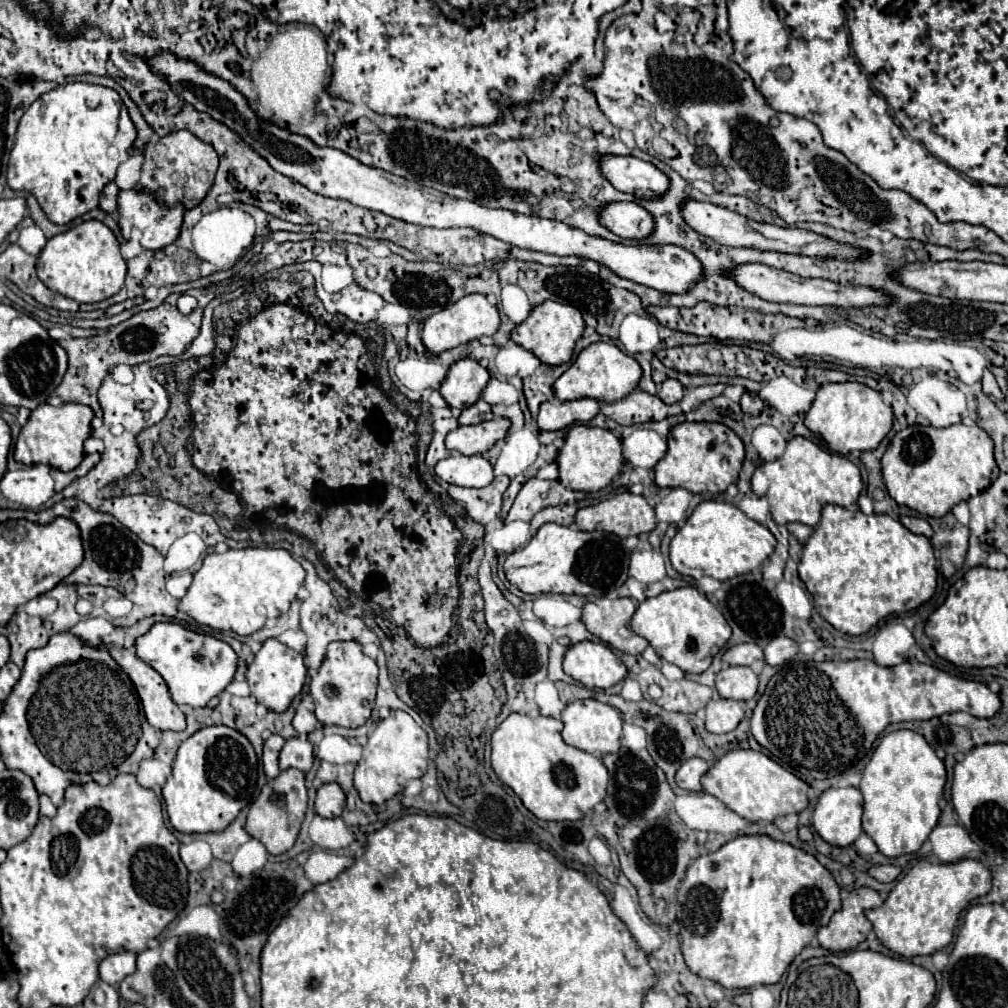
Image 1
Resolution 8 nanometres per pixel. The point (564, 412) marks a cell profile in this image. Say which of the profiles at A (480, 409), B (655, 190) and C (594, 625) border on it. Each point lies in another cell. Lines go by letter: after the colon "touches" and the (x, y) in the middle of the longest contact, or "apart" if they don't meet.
A: apart
B: apart
C: apart

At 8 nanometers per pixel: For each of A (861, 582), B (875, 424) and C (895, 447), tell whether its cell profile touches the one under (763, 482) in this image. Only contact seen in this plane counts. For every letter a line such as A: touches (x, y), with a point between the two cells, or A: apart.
A: touches (828, 504)
B: touches (836, 452)
C: apart

